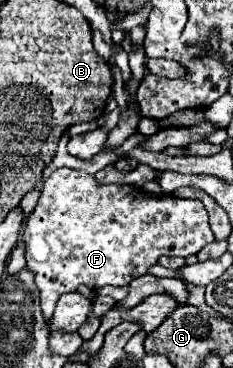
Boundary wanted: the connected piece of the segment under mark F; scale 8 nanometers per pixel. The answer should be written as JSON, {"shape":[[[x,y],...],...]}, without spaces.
{"shape":[[[58,168],[54,170],[46,180],[44,180],[44,186],[42,186],[42,194],[40,194],[40,200],[34,208],[34,212],[30,214],[28,222],[24,224],[24,242],[26,242],[26,260],[28,260],[28,268],[32,268],[32,272],[36,274],[36,286],[40,290],[40,304],[42,304],[42,312],[44,312],[44,320],[50,322],[52,320],[52,314],[54,314],[54,306],[58,302],[58,298],[66,292],[76,292],[76,288],[80,284],[86,284],[88,288],[96,290],[96,288],[102,288],[102,286],[126,286],[130,284],[134,278],[140,278],[148,272],[150,266],[154,266],[158,262],[160,256],[182,256],[182,258],[188,258],[188,256],[196,256],[206,244],[214,242],[214,234],[210,230],[210,224],[208,224],[208,214],[206,214],[206,208],[204,204],[200,204],[200,200],[188,200],[188,198],[178,198],[178,196],[172,196],[172,194],[162,194],[162,196],[152,196],[148,194],[146,190],[138,190],[136,186],[120,186],[120,184],[98,184],[94,180],[94,176],[82,172],[82,170],[72,170],[72,168]]]}

